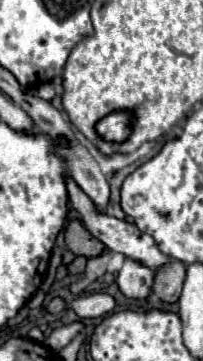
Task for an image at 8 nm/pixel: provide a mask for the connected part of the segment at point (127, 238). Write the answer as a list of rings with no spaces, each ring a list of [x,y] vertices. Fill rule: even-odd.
[[[66,176],[66,188],[68,188],[70,204],[74,206],[74,210],[78,210],[80,220],[82,220],[82,224],[86,226],[86,230],[92,232],[92,236],[96,236],[96,238],[98,238],[104,246],[108,246],[112,252],[120,252],[120,254],[124,254],[124,256],[128,256],[128,258],[132,258],[132,260],[138,260],[138,262],[146,264],[148,268],[160,268],[162,264],[166,264],[166,262],[170,260],[170,258],[166,258],[166,254],[162,254],[162,252],[156,248],[152,236],[140,232],[140,230],[138,230],[134,224],[130,224],[130,222],[124,222],[124,220],[118,220],[118,218],[114,218],[114,216],[108,216],[108,214],[100,212],[100,210],[96,208],[96,204],[92,204],[92,200],[82,192],[82,188],[80,188],[70,176]]]

